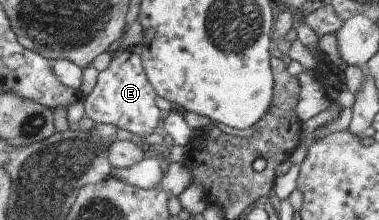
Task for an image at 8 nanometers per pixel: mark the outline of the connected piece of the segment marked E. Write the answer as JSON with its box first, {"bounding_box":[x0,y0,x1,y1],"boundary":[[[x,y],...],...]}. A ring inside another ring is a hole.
{"bounding_box":[85,48,163,152],"boundary":[[[135,48],[129,53],[114,54],[109,67],[100,73],[98,84],[85,103],[86,119],[123,127],[123,130],[131,131],[150,152],[152,146],[148,145],[146,141],[149,141],[151,135],[155,135],[163,116],[157,99],[159,99],[159,95],[149,80],[141,51]],[[141,137],[145,139],[145,142],[140,140]]]}

